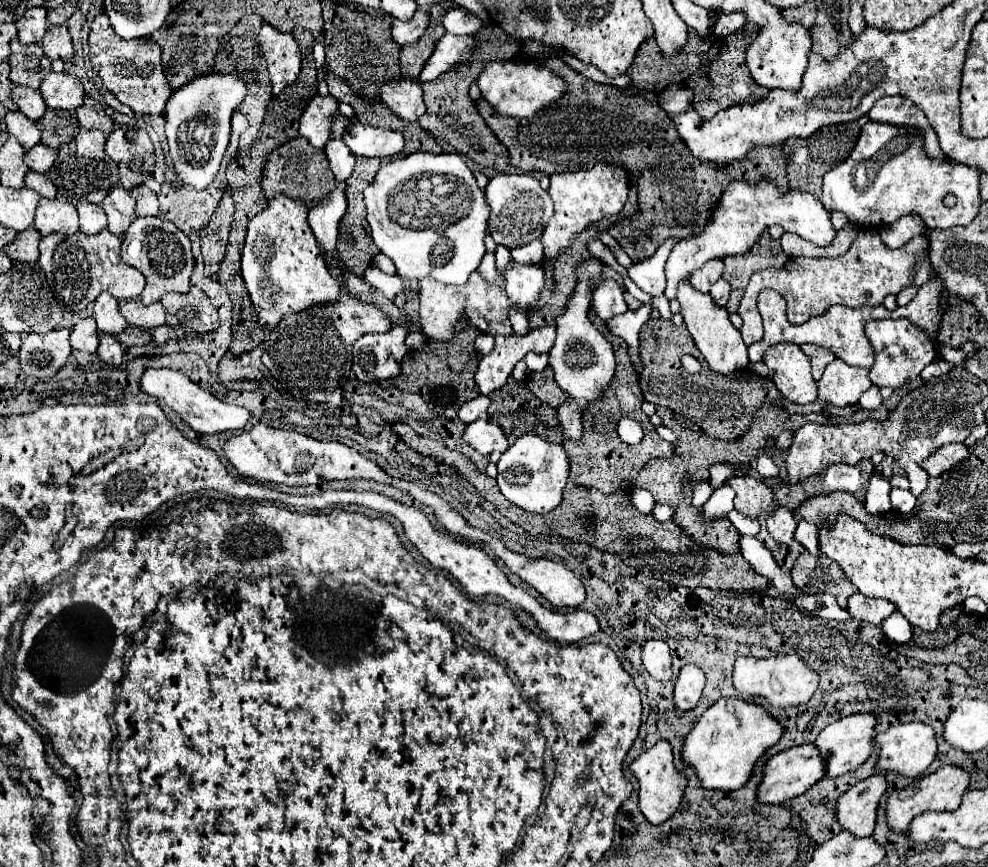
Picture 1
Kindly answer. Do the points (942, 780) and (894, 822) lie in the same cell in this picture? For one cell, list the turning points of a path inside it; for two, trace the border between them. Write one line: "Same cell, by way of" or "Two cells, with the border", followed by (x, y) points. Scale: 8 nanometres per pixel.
Same cell, by way of (905, 809)

